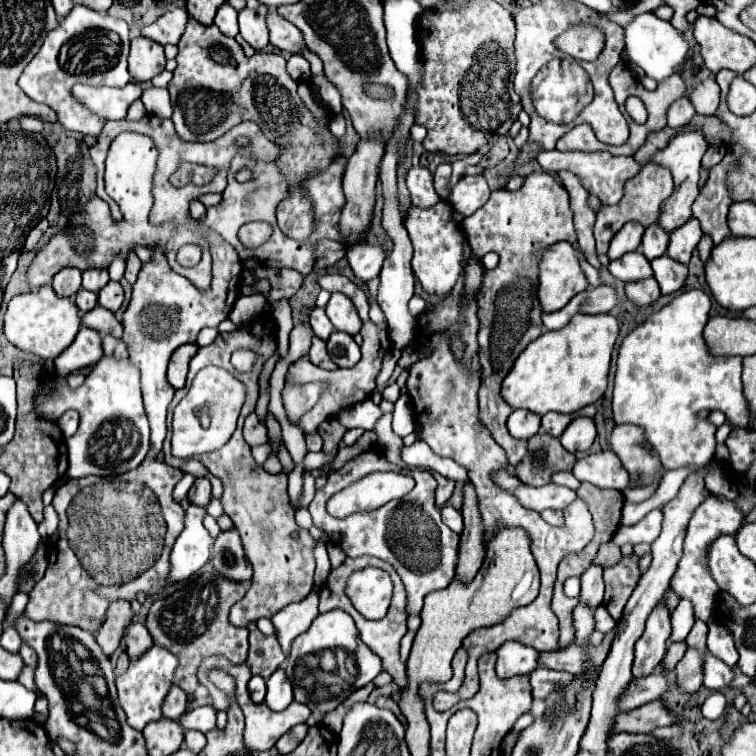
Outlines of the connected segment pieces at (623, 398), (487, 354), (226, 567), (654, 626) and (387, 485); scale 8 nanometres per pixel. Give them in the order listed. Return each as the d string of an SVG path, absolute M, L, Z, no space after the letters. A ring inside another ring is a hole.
M702 289L686 291L678 295L672 303L662 307L658 313L652 313L644 323L632 329L618 349L618 369L616 369L616 385L612 397L614 421L616 423L634 423L644 427L646 441L660 455L660 461L666 469L680 467L704 467L714 459L716 449L716 427L700 419L698 413L702 409L718 409L726 415L730 423L738 427L748 427L748 403L742 395L742 357L714 357L708 351L704 341L704 327L708 321L710 297Z
M538 171L526 177L524 185L518 191L492 191L490 199L486 201L486 205L464 219L462 223L466 235L468 235L468 243L472 247L472 255L482 259L488 251L496 251L500 255L500 263L496 269L486 271L484 275L484 283L482 289L478 291L478 317L480 317L480 331L478 331L478 343L480 343L480 365L482 365L482 387L478 393L478 407L480 407L480 423L488 427L488 431L492 433L494 441L506 451L508 457L508 465L518 465L522 461L522 457L526 455L526 441L522 439L514 439L510 437L508 429L506 429L506 419L512 413L512 407L508 403L504 403L504 399L500 397L500 385L504 381L504 377L508 375L508 371L512 369L516 357L526 349L526 345L530 341L534 341L540 333L542 333L542 309L540 303L536 299L536 289L538 289L538 257L536 253L540 253L542 249L560 243L560 241L568 241L568 243L576 243L576 233L574 233L574 223L572 223L572 209L570 209L570 199L566 189L556 181L556 177L552 177L550 173Z
M236 529L222 531L212 545L212 565L216 575L222 575L230 581L248 583L252 577L252 567L246 559L240 535Z
M662 597L658 601L658 607L654 607L654 611L646 621L646 631L634 645L634 663L632 663L634 677L646 677L654 671L654 667L662 661L666 653L670 633L672 633L670 609L666 607Z
M370 473L366 477L362 477L358 483L350 483L350 487L344 487L342 491L338 491L327 502L327 511L334 517L348 517L352 513L358 511L374 511L382 505L386 505L392 499L400 499L404 497L410 489L414 487L414 479L402 473Z

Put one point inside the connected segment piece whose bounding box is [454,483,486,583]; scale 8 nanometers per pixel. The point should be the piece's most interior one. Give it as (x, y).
(471, 552)

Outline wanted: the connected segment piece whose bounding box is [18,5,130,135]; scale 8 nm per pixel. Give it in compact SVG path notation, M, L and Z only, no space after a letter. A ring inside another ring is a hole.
M80 5L74 7L70 15L64 17L60 25L46 35L44 45L26 65L18 83L32 101L52 107L58 113L58 121L66 129L80 131L84 135L100 135L102 127L106 125L106 119L94 115L88 107L82 107L82 103L72 97L72 87L76 83L96 87L124 87L130 81L130 73L126 67L128 47L130 39L126 21Z

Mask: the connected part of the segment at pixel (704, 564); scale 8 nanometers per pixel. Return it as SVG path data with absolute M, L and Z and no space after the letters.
M710 495L702 503L702 507L698 507L694 517L690 519L686 541L684 541L684 555L678 563L678 569L676 569L670 585L678 597L688 599L692 603L694 615L706 623L712 617L712 609L714 609L714 603L716 603L716 597L720 591L708 571L708 549L714 543L714 539L718 539L720 535L734 535L738 531L738 527L744 525L744 519L746 519L746 515L742 513L742 509L734 501L728 501L724 495Z

